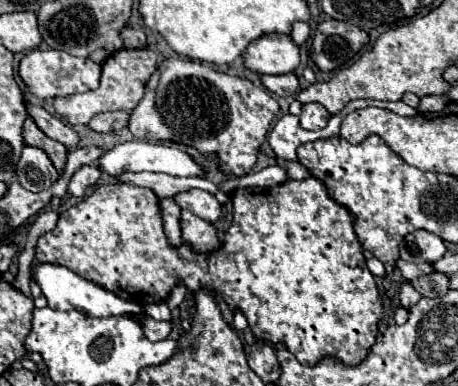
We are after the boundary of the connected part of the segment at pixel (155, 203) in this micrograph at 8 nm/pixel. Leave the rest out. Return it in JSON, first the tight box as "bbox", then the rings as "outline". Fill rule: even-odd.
{"bbox":[37,176,383,366],"outline":[[[309,176],[309,178],[301,180],[301,182],[287,180],[287,182],[283,182],[279,186],[273,186],[273,188],[239,188],[239,190],[235,190],[233,192],[233,224],[227,230],[227,234],[225,234],[219,250],[213,252],[213,254],[209,254],[209,256],[195,254],[185,244],[179,246],[179,248],[171,248],[171,244],[167,242],[165,232],[163,232],[163,218],[161,218],[161,210],[159,210],[159,200],[157,200],[157,196],[149,188],[139,188],[135,184],[123,184],[123,182],[103,184],[91,196],[87,196],[83,202],[79,202],[77,206],[73,206],[67,212],[63,212],[59,216],[57,226],[51,232],[47,232],[47,234],[43,234],[39,238],[39,242],[37,242],[37,260],[39,262],[65,264],[69,270],[77,272],[79,276],[83,276],[87,280],[93,280],[95,284],[101,284],[103,288],[109,288],[117,296],[121,296],[125,300],[133,300],[137,304],[155,304],[155,302],[167,300],[169,294],[171,294],[171,290],[177,286],[177,280],[183,280],[185,286],[189,288],[189,292],[195,292],[197,288],[207,286],[213,292],[221,294],[223,300],[231,306],[231,310],[237,308],[237,310],[241,310],[247,316],[249,328],[251,328],[251,332],[259,340],[265,340],[269,344],[275,344],[275,342],[285,344],[285,348],[291,354],[299,356],[299,362],[303,366],[315,366],[323,358],[335,358],[335,360],[343,362],[345,366],[357,366],[357,364],[361,364],[367,358],[367,354],[369,354],[369,350],[371,350],[371,346],[373,346],[373,342],[377,338],[377,324],[379,324],[381,314],[383,314],[383,302],[381,302],[375,278],[373,278],[373,274],[365,266],[363,246],[357,240],[357,234],[353,230],[353,216],[349,214],[347,208],[343,208],[341,204],[337,204],[335,200],[331,200],[329,194],[325,192],[325,186],[321,184],[321,180],[317,180],[313,176]]]}

